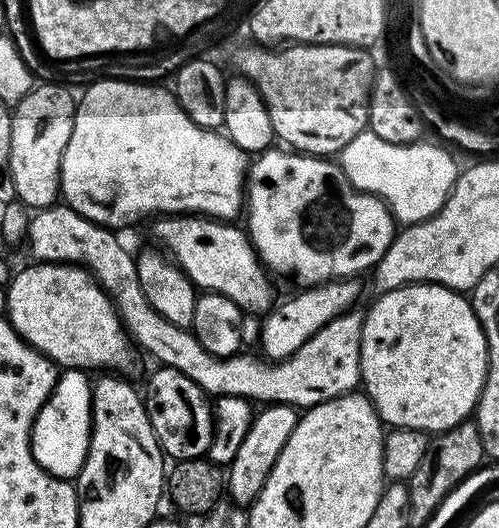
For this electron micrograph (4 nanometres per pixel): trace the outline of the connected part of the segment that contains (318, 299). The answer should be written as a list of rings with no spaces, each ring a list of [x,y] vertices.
[[[337,278],[315,286],[305,287],[304,292],[297,294],[293,300],[277,303],[272,311],[263,317],[264,325],[260,328],[260,344],[269,361],[279,362],[293,356],[303,344],[322,326],[326,326],[332,320],[339,320],[344,312],[360,296],[360,288],[357,281],[352,278]]]

